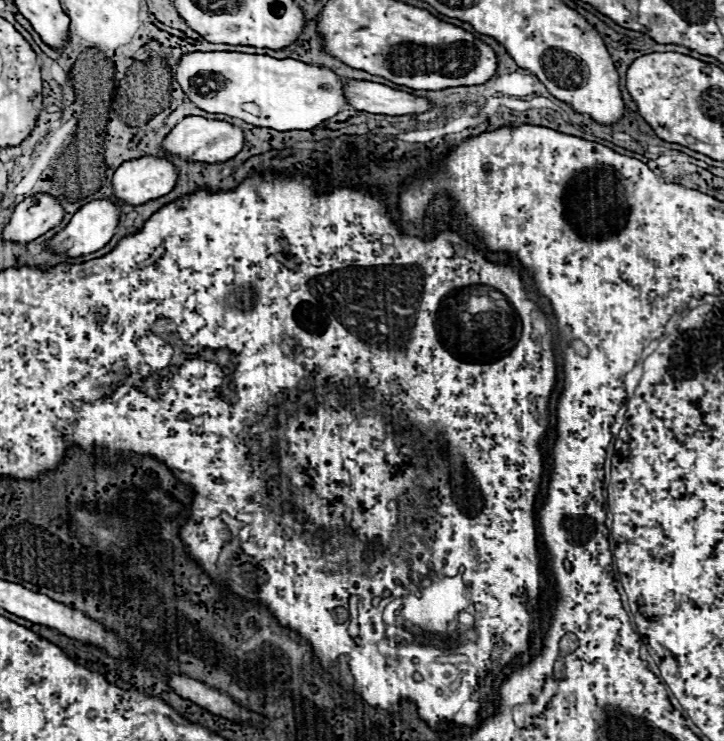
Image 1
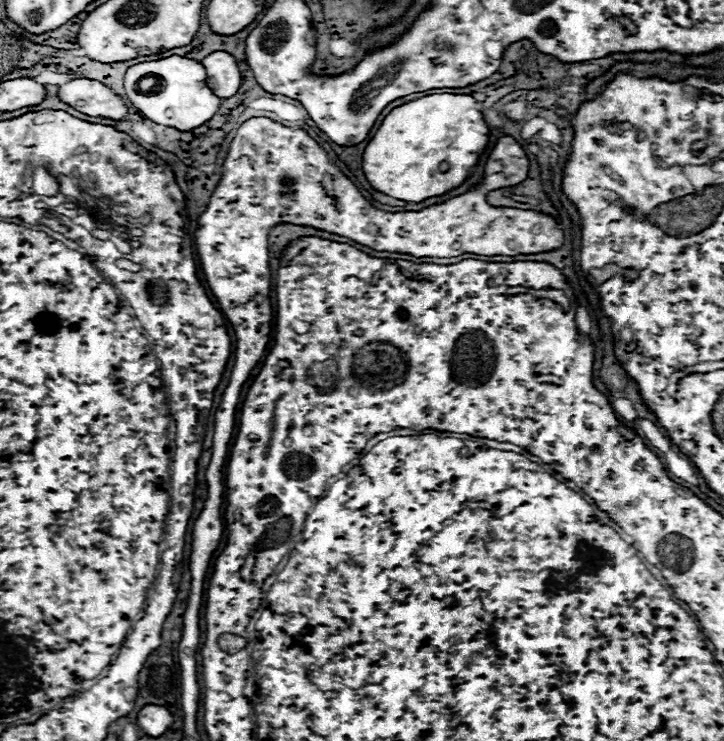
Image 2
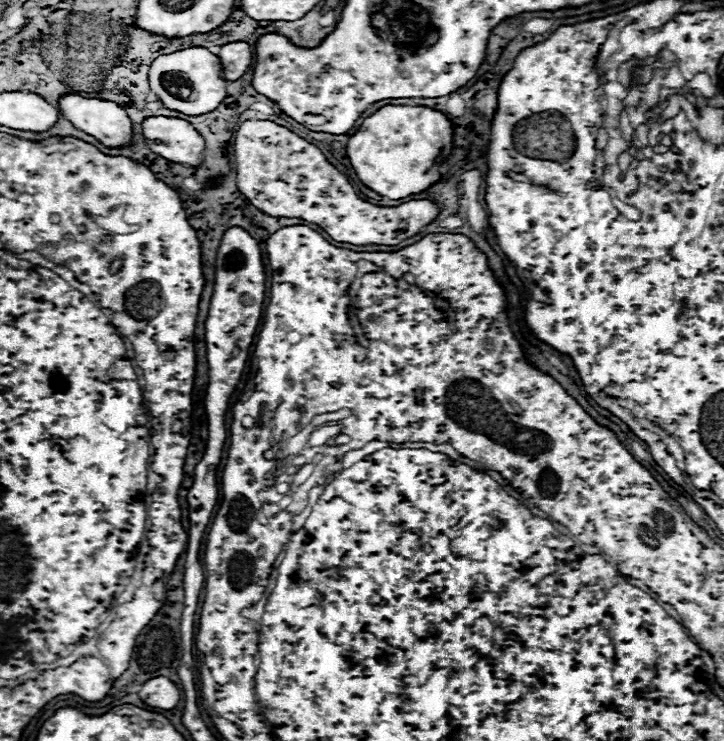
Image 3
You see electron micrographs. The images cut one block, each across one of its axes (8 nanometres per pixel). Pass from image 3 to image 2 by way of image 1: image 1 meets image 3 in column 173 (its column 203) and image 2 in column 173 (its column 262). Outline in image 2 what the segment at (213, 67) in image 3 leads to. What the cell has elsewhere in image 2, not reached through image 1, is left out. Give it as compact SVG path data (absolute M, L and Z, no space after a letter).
M170 56L130 66L124 76L124 92L130 104L136 110L140 110L146 118L150 118L156 124L170 126L182 132L198 128L204 122L208 122L222 102L206 86L204 66L196 60L182 56Z

